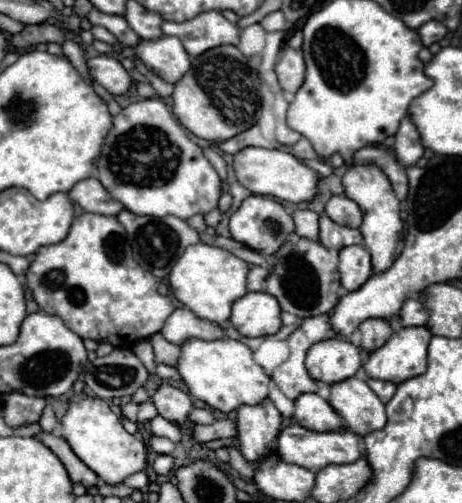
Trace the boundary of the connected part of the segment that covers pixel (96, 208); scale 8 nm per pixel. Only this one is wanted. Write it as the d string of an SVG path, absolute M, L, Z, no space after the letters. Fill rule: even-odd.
M86 178L78 182L70 192L70 200L76 202L84 212L92 214L104 214L104 216L116 216L122 210L122 204L110 198L106 188L96 178Z

